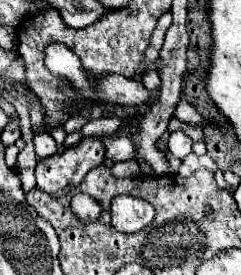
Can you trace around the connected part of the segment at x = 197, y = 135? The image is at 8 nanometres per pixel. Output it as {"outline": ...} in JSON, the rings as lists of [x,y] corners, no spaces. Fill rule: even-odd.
{"outline":[[[171,119],[171,121],[175,121],[177,123],[177,129],[169,129],[169,131],[185,131],[193,141],[203,141],[203,129],[201,127],[191,127],[191,125],[183,125],[181,121],[177,121],[177,119]]]}

